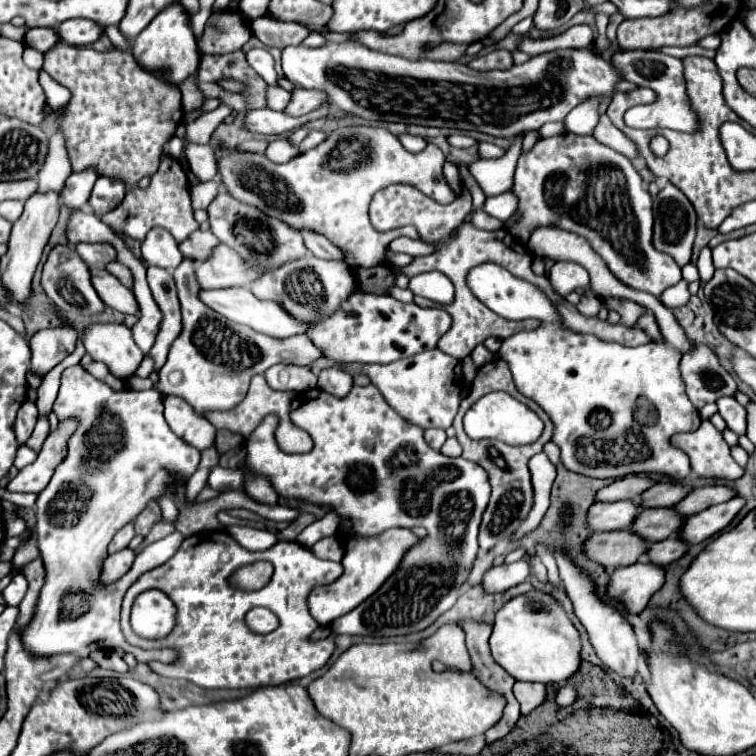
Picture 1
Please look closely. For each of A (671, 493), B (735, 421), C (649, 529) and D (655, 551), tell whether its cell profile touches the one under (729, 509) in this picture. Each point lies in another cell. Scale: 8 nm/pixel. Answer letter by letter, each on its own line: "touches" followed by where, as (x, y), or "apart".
A: apart
B: apart
C: touches (679, 527)
D: touches (680, 539)

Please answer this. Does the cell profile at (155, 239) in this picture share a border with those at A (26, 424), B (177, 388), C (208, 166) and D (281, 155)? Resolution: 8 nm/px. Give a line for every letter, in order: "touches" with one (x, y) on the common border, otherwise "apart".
A: apart
B: touches (177, 265)
C: apart
D: apart

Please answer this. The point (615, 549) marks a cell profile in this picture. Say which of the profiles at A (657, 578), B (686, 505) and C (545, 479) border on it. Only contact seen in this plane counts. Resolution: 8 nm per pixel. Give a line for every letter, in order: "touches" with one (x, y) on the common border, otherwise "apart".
A: touches (628, 564)
B: apart
C: apart

